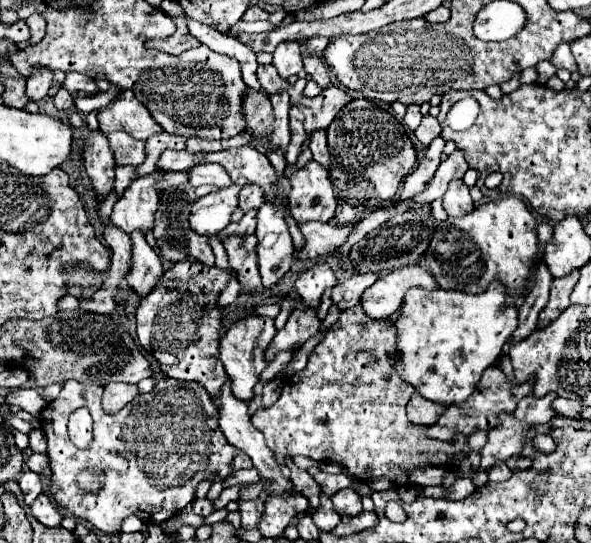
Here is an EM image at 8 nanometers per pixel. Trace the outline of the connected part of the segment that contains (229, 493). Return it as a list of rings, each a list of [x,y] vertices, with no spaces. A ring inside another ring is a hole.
[[[239,485],[223,489],[223,493],[219,495],[219,499],[215,499],[215,509],[225,507],[225,505],[227,505],[229,501],[233,501],[233,499],[239,499],[239,491],[241,491],[241,487],[239,487]]]

